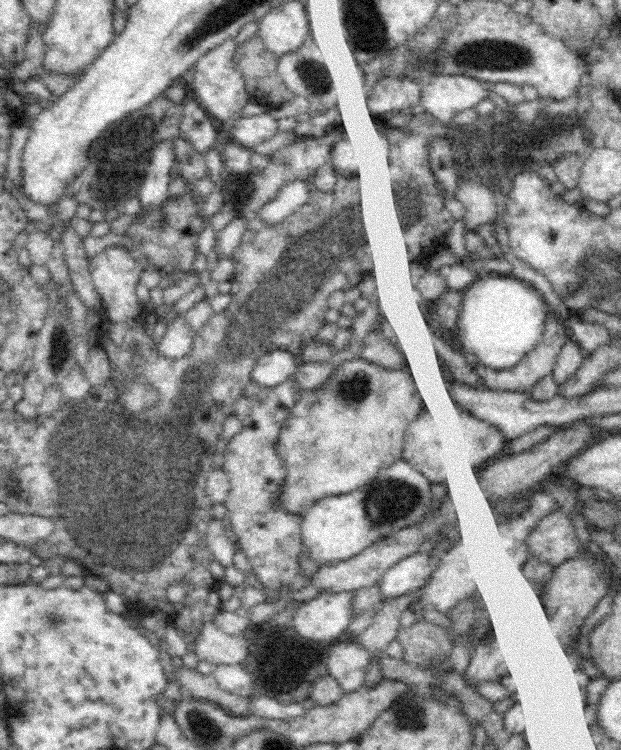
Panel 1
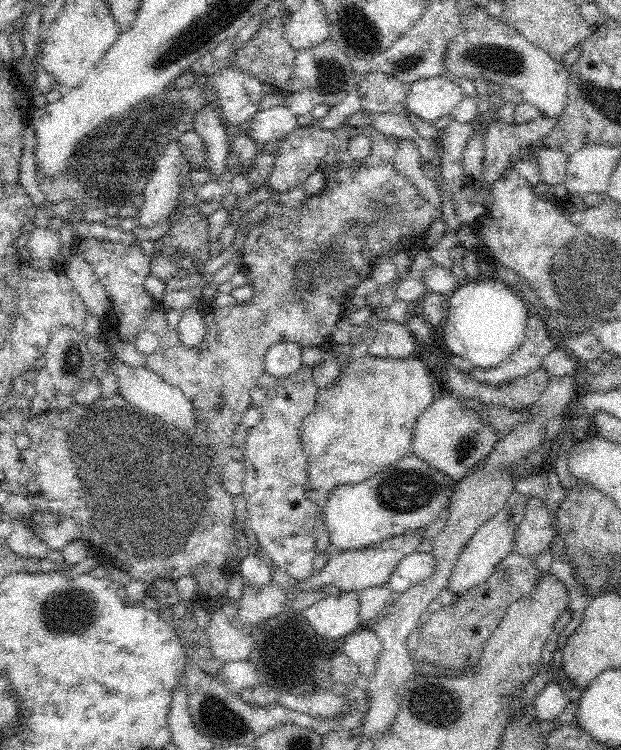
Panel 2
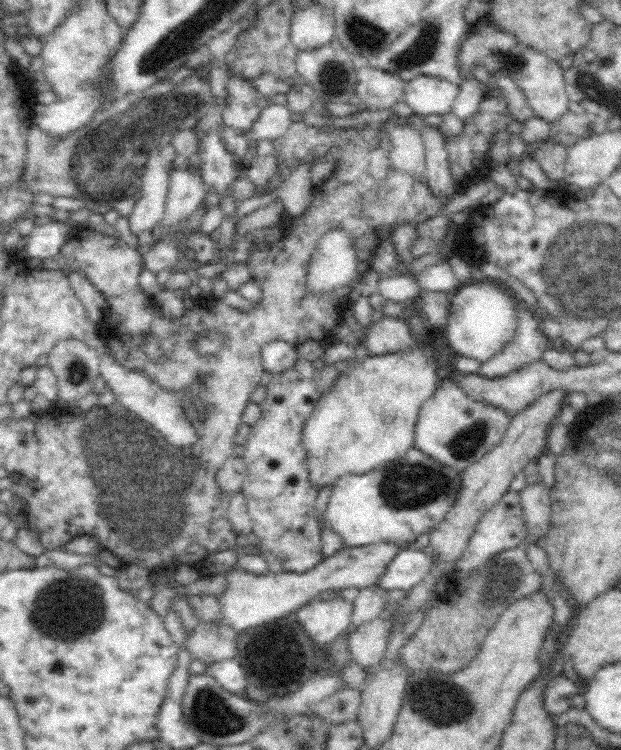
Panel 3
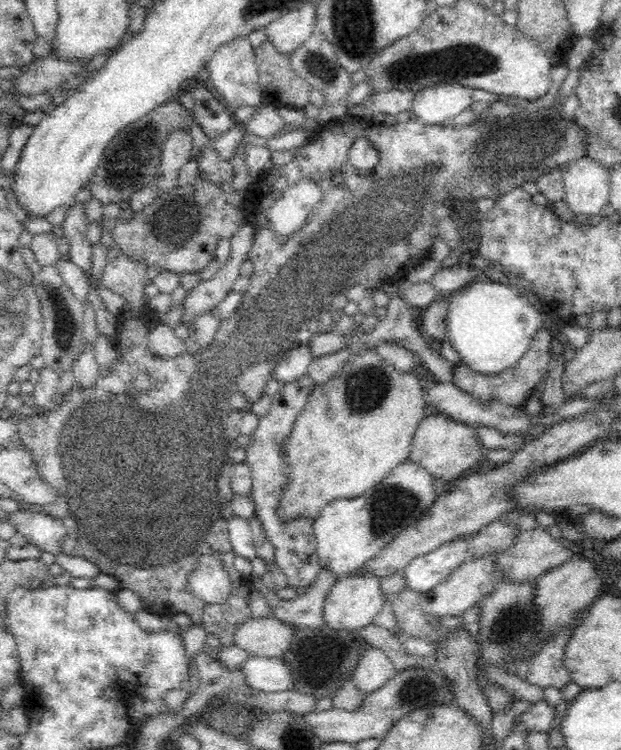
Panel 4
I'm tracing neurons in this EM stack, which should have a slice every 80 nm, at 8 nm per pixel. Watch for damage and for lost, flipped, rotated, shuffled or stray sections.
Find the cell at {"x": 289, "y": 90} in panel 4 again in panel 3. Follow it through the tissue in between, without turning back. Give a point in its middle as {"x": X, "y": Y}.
{"x": 267, "y": 49}

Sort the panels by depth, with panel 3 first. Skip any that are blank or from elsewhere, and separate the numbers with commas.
3, 2, 1, 4

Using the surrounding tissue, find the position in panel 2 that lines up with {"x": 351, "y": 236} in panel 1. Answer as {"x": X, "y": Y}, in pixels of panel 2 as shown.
{"x": 366, "y": 231}

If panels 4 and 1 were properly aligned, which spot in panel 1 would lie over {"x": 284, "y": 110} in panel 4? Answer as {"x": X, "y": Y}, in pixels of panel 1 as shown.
{"x": 269, "y": 115}

